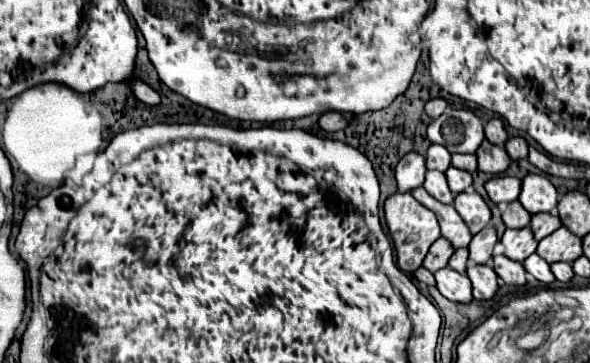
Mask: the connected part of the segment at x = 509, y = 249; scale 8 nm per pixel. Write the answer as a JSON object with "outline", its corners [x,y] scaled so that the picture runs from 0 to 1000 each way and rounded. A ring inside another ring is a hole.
{"outline":[[[898,628],[858,634],[847,667],[854,678],[854,705],[864,716],[875,716],[875,722],[888,722],[912,678]]]}

